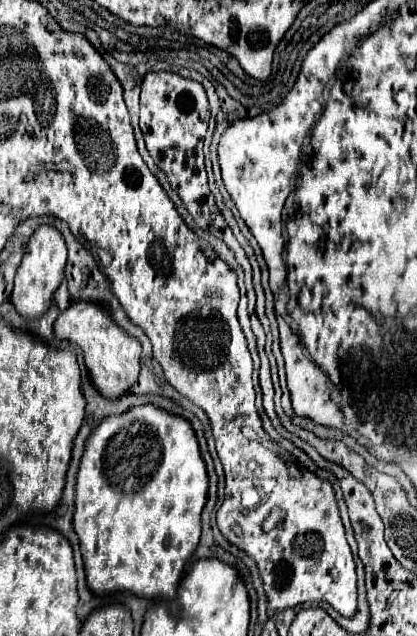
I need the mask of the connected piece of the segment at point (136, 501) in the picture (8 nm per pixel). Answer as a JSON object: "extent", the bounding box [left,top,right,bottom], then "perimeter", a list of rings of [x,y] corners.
{"extent":[73,406,209,600],"perimeter":[[[137,406],[131,408],[129,412],[121,414],[121,416],[109,416],[105,418],[89,436],[87,446],[85,446],[85,454],[81,458],[79,464],[79,472],[77,472],[77,486],[75,486],[75,514],[73,514],[73,530],[79,536],[79,544],[81,544],[81,554],[83,554],[83,564],[85,564],[85,574],[87,574],[87,586],[91,592],[95,594],[105,594],[105,592],[131,592],[139,598],[167,598],[173,600],[177,594],[177,586],[181,580],[181,574],[185,570],[187,560],[191,558],[191,554],[195,552],[197,544],[199,544],[199,536],[201,536],[201,510],[207,502],[207,488],[209,488],[209,476],[205,470],[205,462],[199,454],[199,444],[195,438],[195,432],[191,428],[191,424],[181,418],[181,416],[173,416],[157,406]]]}

